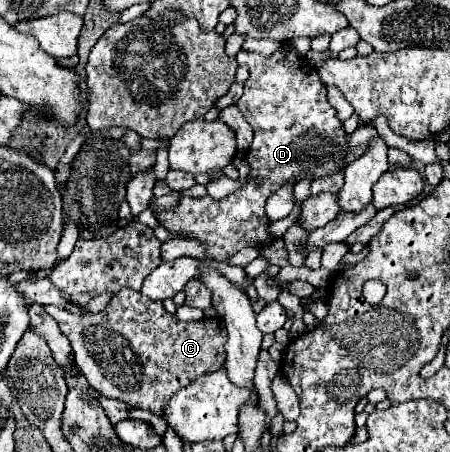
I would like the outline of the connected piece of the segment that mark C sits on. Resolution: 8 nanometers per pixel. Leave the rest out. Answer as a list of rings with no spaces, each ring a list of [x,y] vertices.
[[[120,290],[120,294],[94,316],[78,316],[60,306],[46,306],[46,312],[70,340],[76,366],[94,390],[106,398],[122,400],[128,406],[152,410],[158,416],[172,394],[202,374],[216,372],[224,366],[224,342],[228,332],[220,318],[180,322],[166,312],[162,302],[154,302],[134,290]]]

